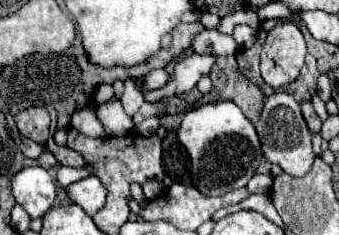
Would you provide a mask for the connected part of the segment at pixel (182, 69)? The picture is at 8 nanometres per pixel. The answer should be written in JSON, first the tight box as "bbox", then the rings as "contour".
{"bbox":[144,54,216,100],"contour":[[[190,54],[190,56],[184,56],[180,58],[176,64],[174,64],[174,74],[172,74],[172,80],[160,88],[160,90],[154,90],[154,92],[148,92],[144,98],[146,100],[160,100],[160,98],[168,98],[168,96],[174,96],[174,94],[184,94],[184,92],[190,92],[198,80],[202,76],[208,76],[212,66],[216,62],[216,56],[214,54]]]}

